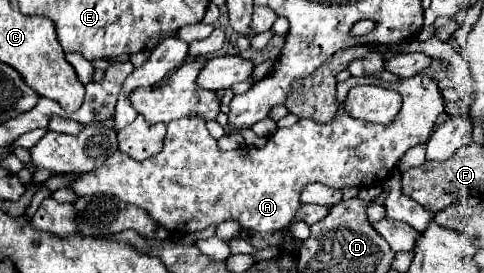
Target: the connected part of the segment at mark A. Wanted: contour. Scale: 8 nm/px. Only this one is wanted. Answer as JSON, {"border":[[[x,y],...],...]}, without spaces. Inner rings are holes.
{"border":[[[417,74],[407,80],[397,80],[397,82],[383,82],[377,78],[365,78],[365,76],[353,78],[351,76],[349,80],[337,84],[336,97],[339,112],[331,122],[319,124],[315,120],[301,118],[291,128],[277,128],[277,132],[268,139],[263,148],[245,146],[245,148],[237,148],[231,152],[223,152],[223,150],[219,150],[217,140],[207,132],[203,118],[185,116],[181,120],[173,120],[167,124],[165,146],[159,154],[155,154],[143,162],[137,162],[131,156],[127,156],[125,152],[117,150],[109,160],[105,160],[105,164],[101,168],[83,174],[75,184],[71,184],[71,188],[79,196],[97,194],[97,192],[115,194],[123,202],[143,208],[147,214],[153,216],[153,220],[157,220],[167,230],[175,230],[177,234],[199,232],[211,224],[219,226],[223,220],[229,220],[229,218],[237,220],[247,230],[275,232],[275,230],[283,230],[291,224],[297,208],[301,206],[301,190],[303,190],[303,186],[307,186],[311,182],[321,182],[321,184],[335,189],[342,189],[345,186],[361,188],[367,184],[383,182],[411,146],[427,142],[427,138],[431,136],[431,130],[437,124],[437,118],[445,110],[439,86],[437,86],[435,78],[431,78],[429,74]],[[368,84],[387,86],[401,95],[401,109],[391,124],[385,126],[385,124],[371,124],[371,122],[355,120],[343,110],[343,102],[347,100],[349,90],[353,86]]]}

